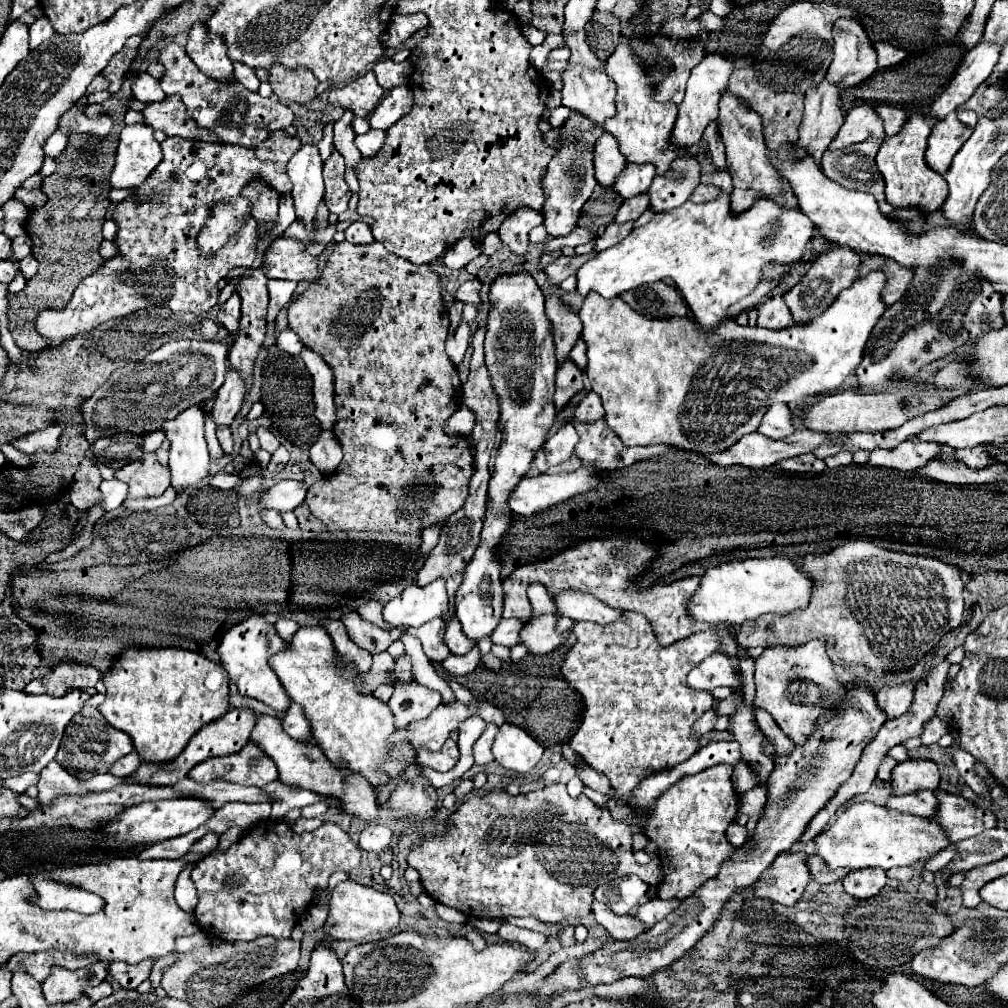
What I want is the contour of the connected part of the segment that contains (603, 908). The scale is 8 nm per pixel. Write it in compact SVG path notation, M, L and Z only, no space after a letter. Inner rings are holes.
M593 901L593 913L597 923L603 925L609 931L609 935L617 941L631 941L643 931L647 931L643 923L635 919L635 915L615 915L611 909L607 909L607 905L599 901Z

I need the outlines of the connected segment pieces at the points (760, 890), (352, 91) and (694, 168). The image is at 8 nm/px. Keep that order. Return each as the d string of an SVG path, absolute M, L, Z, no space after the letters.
M803 851L779 855L775 863L763 871L759 883L753 889L753 895L781 905L795 905L809 883L805 859L807 855Z
M363 73L355 81L335 87L331 91L331 101L333 105L349 107L357 117L367 117L383 99L383 95L385 91L379 87L375 73Z
M683 155L671 163L671 171L667 175L659 175L653 179L653 185L649 187L651 195L651 207L653 211L669 211L679 205L683 205L693 189L701 183L701 163L697 161L697 155Z

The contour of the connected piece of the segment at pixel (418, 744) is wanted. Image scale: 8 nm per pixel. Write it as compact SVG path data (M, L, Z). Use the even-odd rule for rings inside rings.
M459 701L453 705L439 705L427 719L413 723L411 727L399 727L395 735L391 735L389 743L411 743L415 751L439 751L449 733L455 731L459 723L471 715L475 715L475 707L465 707Z

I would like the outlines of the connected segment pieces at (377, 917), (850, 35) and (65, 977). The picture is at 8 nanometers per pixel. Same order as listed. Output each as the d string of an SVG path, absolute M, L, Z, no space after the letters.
M343 881L333 889L329 917L325 923L325 933L337 941L359 941L371 933L389 933L399 927L399 909L389 893L381 893L373 887L365 887L353 881Z
M841 17L835 23L833 35L833 63L829 65L827 79L839 87L853 87L877 71L877 55L869 35L857 19Z
M97 961L89 966L81 967L79 971L67 971L65 967L51 967L51 975L43 981L43 993L47 995L49 1003L67 1003L75 1001L83 995L83 989L89 985L99 985L107 975L107 961Z

